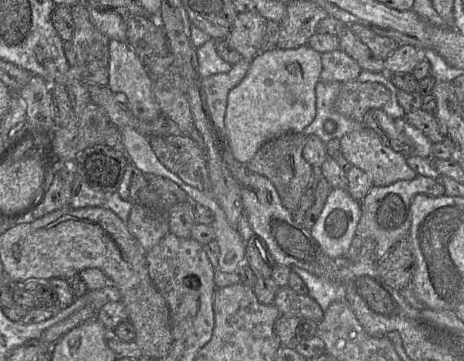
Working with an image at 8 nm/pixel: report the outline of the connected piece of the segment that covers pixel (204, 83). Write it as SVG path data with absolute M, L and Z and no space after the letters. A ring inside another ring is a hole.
M241 58L235 65L232 65L230 71L226 73L218 73L208 77L201 78L199 81L200 89L203 92L206 105L209 110L211 121L220 135L222 142L222 157L223 157L223 146L226 145L226 128L225 128L225 112L227 106L227 98L229 91L237 86L242 79L245 77L252 59Z

